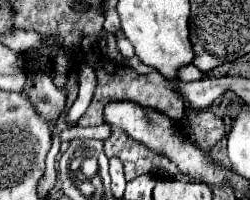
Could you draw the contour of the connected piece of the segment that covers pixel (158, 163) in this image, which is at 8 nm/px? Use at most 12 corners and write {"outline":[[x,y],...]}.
{"outline":[[119,127],[103,143],[121,159],[127,181],[145,173],[189,183],[173,161]]}

